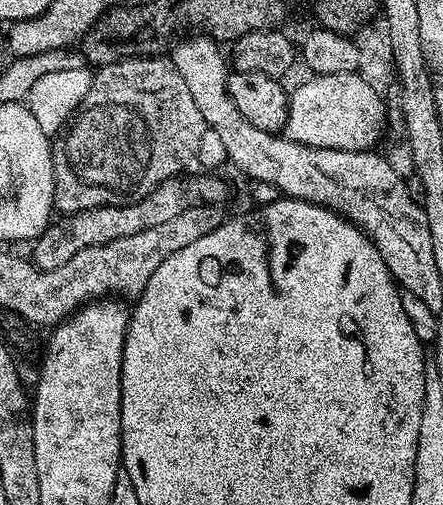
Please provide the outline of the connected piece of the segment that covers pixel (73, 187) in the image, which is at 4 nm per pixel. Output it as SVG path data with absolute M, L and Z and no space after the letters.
M135 55L101 66L93 74L91 89L72 120L53 142L54 207L59 214L139 201L165 180L177 178L181 169L197 158L200 139L204 139L207 129L204 115L200 115L200 107L196 107L192 91L186 89L184 78L173 71L150 73L149 59L146 55Z

